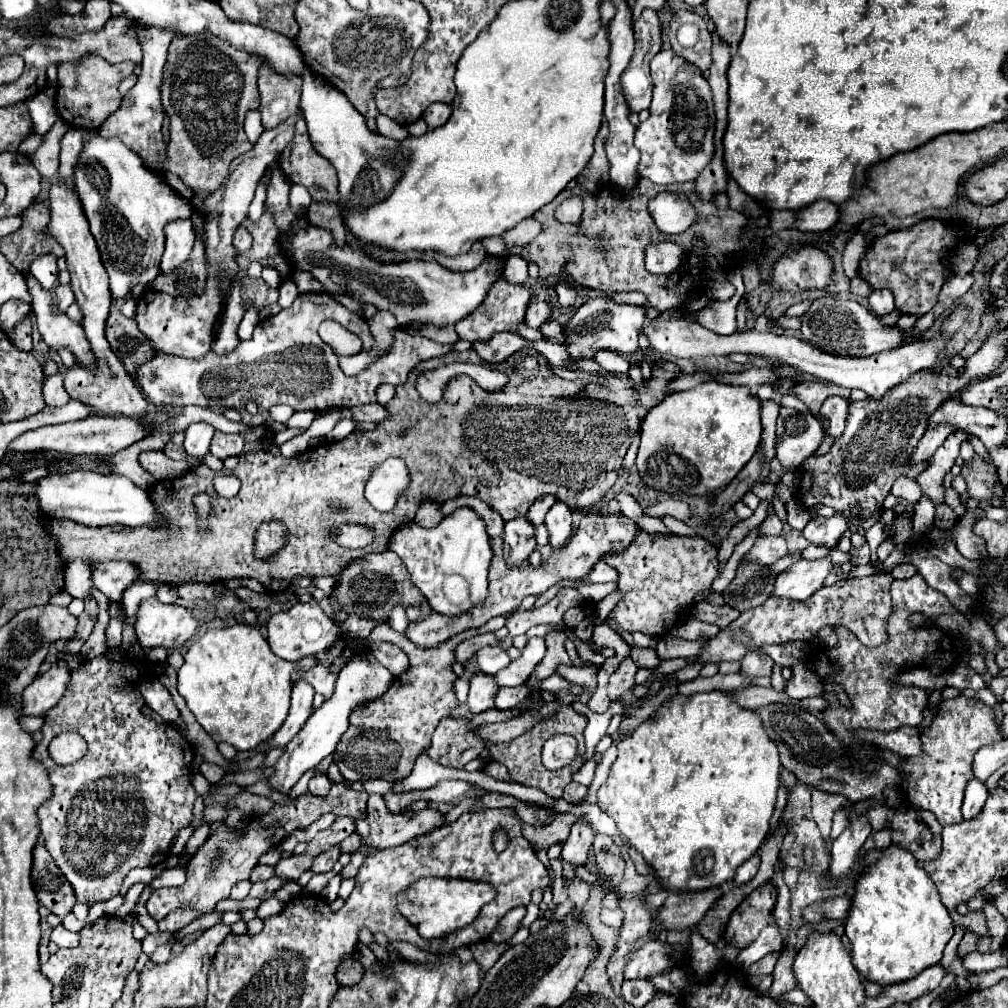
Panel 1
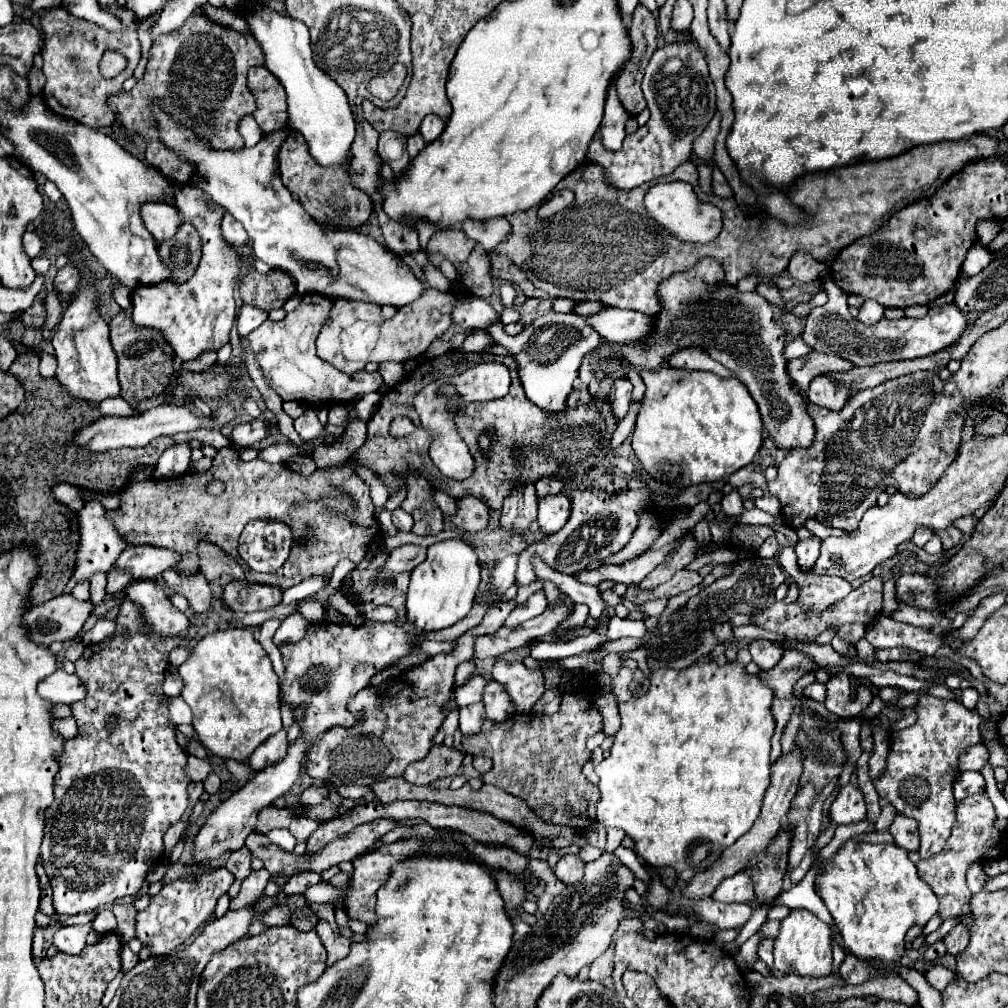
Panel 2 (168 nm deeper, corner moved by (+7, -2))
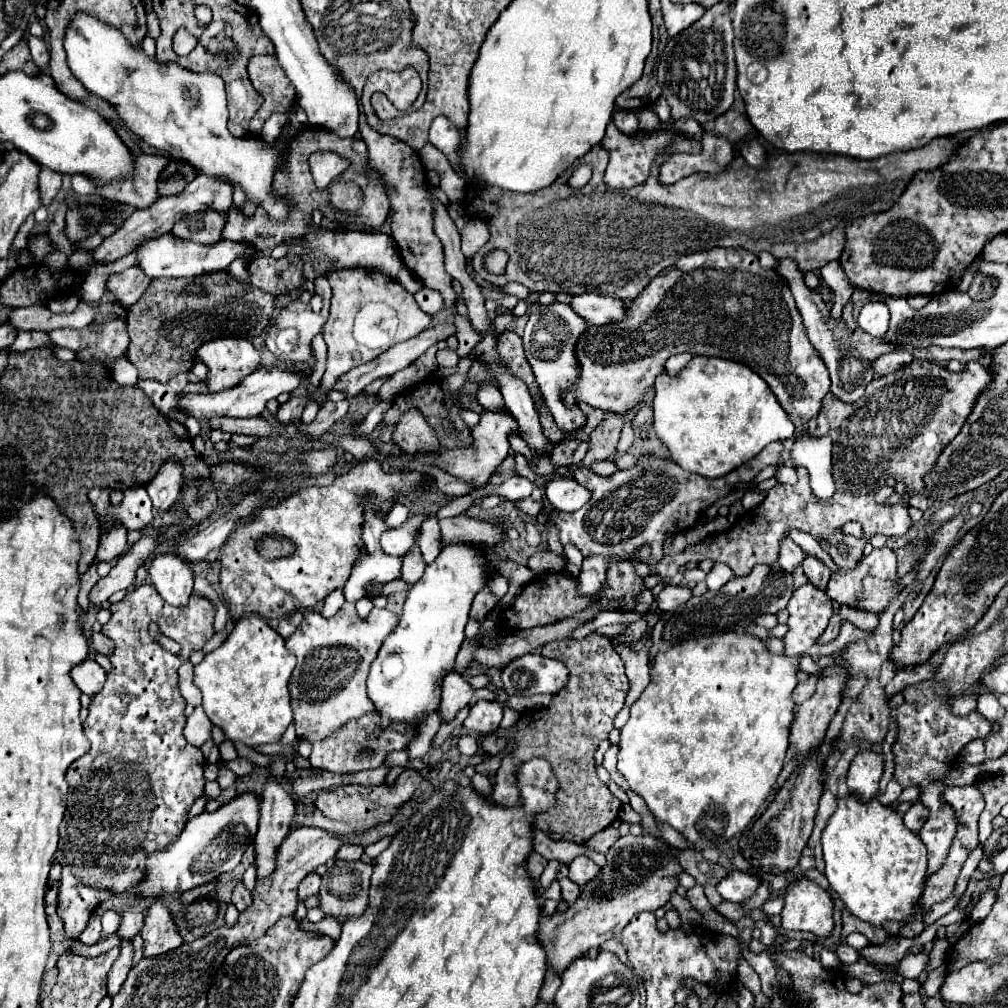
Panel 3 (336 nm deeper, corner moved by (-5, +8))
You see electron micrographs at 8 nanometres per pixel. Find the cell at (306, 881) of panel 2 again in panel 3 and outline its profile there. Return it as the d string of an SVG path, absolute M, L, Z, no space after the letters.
M311 872L311 874L309 874L309 876L299 884L299 898L301 898L301 900L307 900L309 896L319 894L319 884L321 884L319 874Z

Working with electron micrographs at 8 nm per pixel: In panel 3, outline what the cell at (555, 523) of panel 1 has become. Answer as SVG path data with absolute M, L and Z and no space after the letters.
M555 476L549 484L547 484L547 498L551 500L551 504L557 510L565 510L565 512L575 512L581 506L585 506L591 498L591 492L577 484L573 478L569 476Z

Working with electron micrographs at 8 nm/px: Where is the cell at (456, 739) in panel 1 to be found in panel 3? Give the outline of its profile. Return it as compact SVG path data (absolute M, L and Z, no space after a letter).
M407 768L397 780L395 784L387 786L387 784L379 784L379 786L357 786L357 784L349 784L349 786L339 786L337 790L333 792L325 792L325 794L319 794L317 796L317 810L327 816L327 818L333 818L337 822L349 822L353 826L353 832L359 834L363 830L369 830L371 826L375 824L381 824L381 822L389 822L397 810L413 796L413 792L417 790L421 782L421 776L419 772Z

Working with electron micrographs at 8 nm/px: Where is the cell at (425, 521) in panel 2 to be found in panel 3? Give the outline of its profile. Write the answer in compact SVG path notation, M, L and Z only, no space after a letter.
M409 410L403 414L403 418L395 424L393 442L409 454L439 450L439 440L419 410Z

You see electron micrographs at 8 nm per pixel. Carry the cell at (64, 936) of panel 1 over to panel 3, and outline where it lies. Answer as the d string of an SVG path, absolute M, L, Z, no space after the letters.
M91 918L89 926L83 930L83 934L81 934L79 940L83 944L95 944L95 942L99 942L99 932L101 932L101 922L97 918Z

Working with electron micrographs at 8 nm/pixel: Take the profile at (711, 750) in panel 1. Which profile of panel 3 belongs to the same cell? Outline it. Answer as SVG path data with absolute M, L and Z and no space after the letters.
M735 632L695 638L695 640L689 640L685 644L673 646L671 650L659 652L655 656L653 668L651 668L651 682L641 692L639 700L631 706L629 720L621 728L617 770L625 776L631 790L637 792L647 802L647 808L655 814L655 818L659 822L667 822L669 826L673 826L677 832L681 832L687 840L691 840L699 848L717 848L723 842L727 842L731 836L741 834L747 828L747 824L753 820L753 816L757 814L761 804L769 798L769 794L775 786L775 780L777 780L777 776L783 768L783 762L785 762L785 752L789 746L789 728L793 722L793 708L795 708L791 694L797 686L799 660L801 660L801 656L787 658L787 656L771 654L761 638L757 638L753 634L735 634Z

